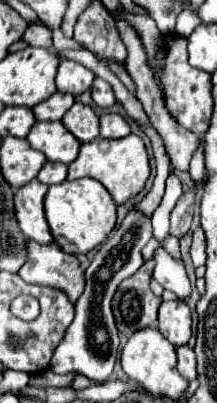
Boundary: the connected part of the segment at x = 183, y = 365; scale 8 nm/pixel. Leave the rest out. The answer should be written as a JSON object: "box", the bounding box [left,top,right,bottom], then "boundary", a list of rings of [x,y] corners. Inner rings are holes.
{"box":[176,345,198,381],"boundary":[[[182,345],[176,349],[178,351],[178,371],[184,379],[194,381],[198,377],[196,373],[196,355],[188,345]]]}

